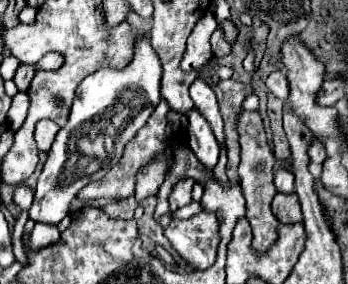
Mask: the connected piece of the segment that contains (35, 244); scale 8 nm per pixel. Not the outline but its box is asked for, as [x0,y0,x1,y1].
[29,224,59,250]

